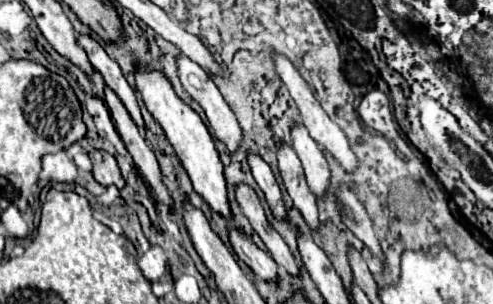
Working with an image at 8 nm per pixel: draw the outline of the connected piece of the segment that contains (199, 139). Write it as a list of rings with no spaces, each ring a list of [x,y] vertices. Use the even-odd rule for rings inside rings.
[[[135,64],[135,86],[141,92],[147,110],[161,124],[163,132],[167,134],[167,140],[175,148],[183,168],[187,170],[187,174],[193,182],[195,192],[199,196],[203,196],[203,200],[211,206],[211,210],[227,216],[229,214],[229,202],[227,202],[227,184],[225,184],[225,176],[223,176],[223,164],[221,164],[219,152],[213,144],[213,138],[211,138],[207,126],[203,124],[203,120],[199,118],[199,114],[195,110],[191,110],[175,94],[169,78],[161,70],[143,70],[139,64]]]

